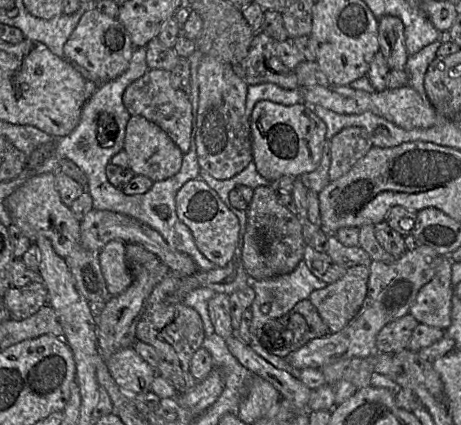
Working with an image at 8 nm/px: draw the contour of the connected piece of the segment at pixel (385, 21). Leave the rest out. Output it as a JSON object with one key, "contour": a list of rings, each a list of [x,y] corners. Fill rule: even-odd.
{"contour":[[[393,16],[378,19],[379,52],[390,70],[405,70],[409,53],[405,46],[403,22]]]}

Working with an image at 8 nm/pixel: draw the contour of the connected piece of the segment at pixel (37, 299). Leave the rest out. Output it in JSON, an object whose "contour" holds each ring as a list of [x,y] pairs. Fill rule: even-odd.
{"contour":[[[31,281],[26,286],[10,287],[4,304],[14,319],[26,319],[47,304],[48,292],[42,282]]]}

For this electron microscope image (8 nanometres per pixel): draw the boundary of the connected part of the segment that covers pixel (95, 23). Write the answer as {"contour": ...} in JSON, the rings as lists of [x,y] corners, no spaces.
{"contour":[[[95,8],[87,9],[63,48],[63,58],[76,63],[96,76],[100,82],[111,81],[122,75],[129,67],[135,47],[124,26]]]}

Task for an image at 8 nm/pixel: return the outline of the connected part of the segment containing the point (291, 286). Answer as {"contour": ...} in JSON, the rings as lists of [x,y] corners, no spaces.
{"contour":[[[302,261],[292,272],[274,278],[251,281],[256,295],[250,306],[252,321],[250,326],[251,340],[249,345],[263,359],[280,370],[292,373],[293,367],[284,359],[266,350],[261,342],[264,327],[270,322],[286,315],[298,302],[308,299],[310,294],[324,288],[327,283],[317,278]]]}

